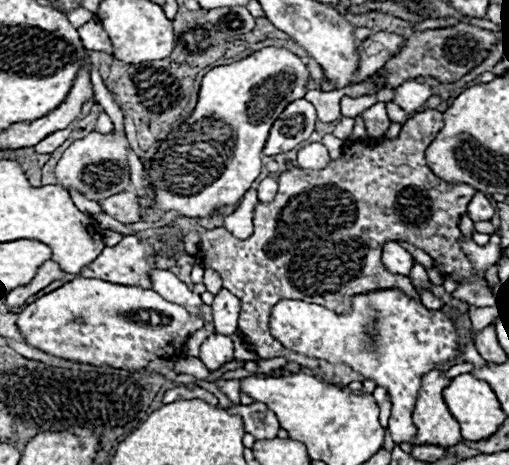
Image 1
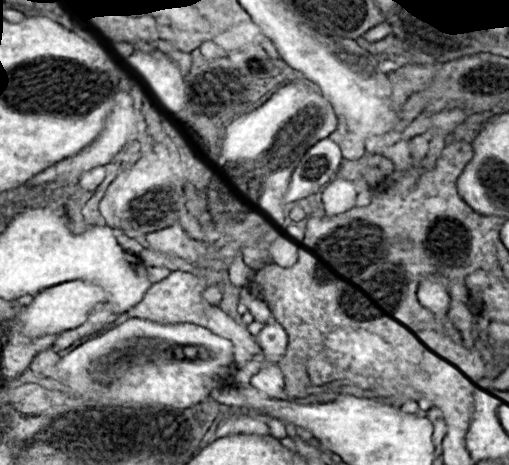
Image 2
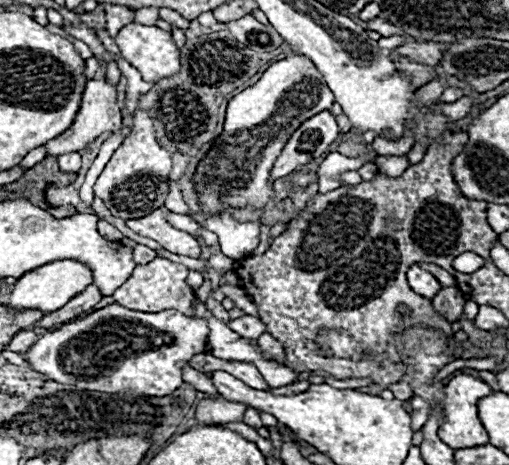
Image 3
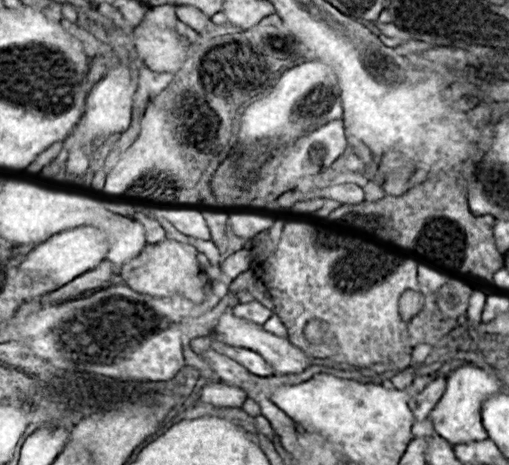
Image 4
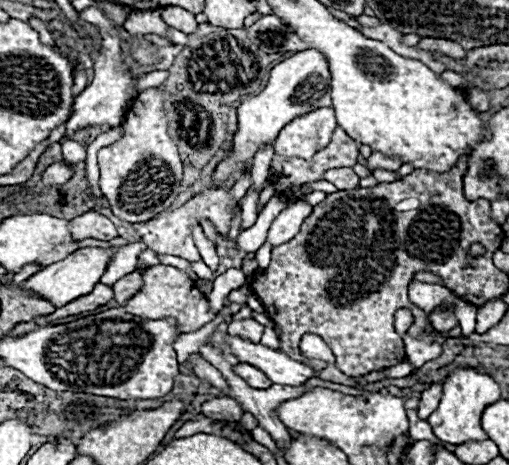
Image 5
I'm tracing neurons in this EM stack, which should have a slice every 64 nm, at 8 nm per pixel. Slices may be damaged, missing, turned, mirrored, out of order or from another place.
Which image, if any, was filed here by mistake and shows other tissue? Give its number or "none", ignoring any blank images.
none

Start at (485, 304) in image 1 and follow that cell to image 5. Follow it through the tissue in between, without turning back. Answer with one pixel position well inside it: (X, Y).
(490, 314)

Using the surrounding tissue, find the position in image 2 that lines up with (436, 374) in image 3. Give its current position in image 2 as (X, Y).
(459, 383)

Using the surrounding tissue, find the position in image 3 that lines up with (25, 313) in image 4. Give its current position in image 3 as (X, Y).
(20, 338)

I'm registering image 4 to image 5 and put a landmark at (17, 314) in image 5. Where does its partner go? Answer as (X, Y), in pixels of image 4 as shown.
(23, 288)

